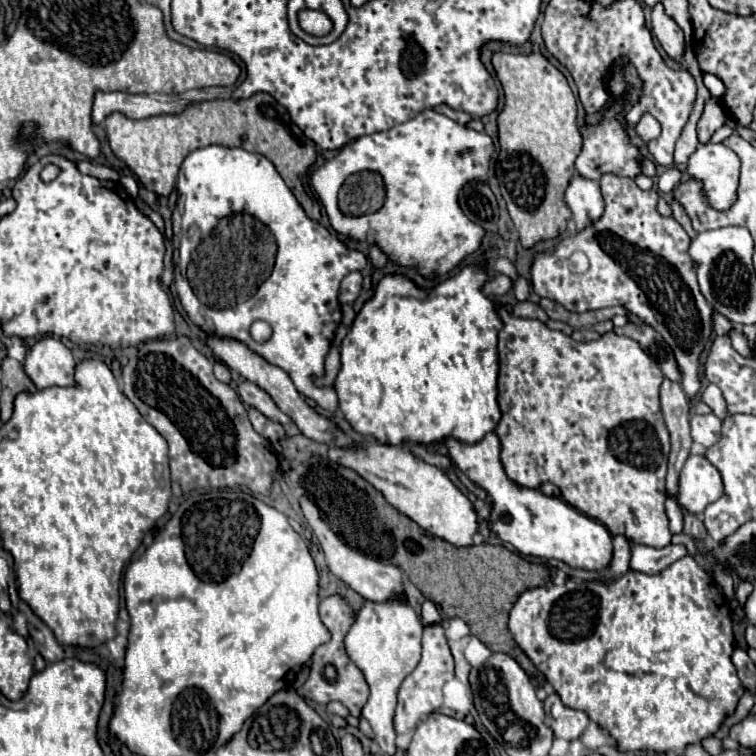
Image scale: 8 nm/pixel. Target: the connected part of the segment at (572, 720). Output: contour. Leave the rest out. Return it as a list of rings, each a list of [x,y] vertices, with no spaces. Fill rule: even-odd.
[[[557,694],[547,696],[543,704],[545,704],[545,724],[553,730],[555,738],[577,740],[585,732],[589,724],[589,716],[585,712],[563,706]]]

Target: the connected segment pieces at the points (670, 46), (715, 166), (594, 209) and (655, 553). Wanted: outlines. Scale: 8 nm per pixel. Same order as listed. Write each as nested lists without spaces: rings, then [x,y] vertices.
[[[657,4],[653,8],[653,32],[661,44],[661,48],[667,52],[669,58],[673,58],[675,62],[683,60],[683,52],[685,52],[685,42],[683,42],[683,30],[675,24],[673,18],[669,18],[663,12],[663,6]]]
[[[703,144],[691,154],[687,170],[705,186],[707,200],[717,210],[727,210],[735,202],[739,182],[739,156],[725,144]]]
[[[575,174],[569,188],[565,190],[565,204],[573,214],[577,232],[581,232],[587,224],[599,220],[603,214],[603,196],[599,184]]]
[[[635,544],[631,552],[633,552],[631,554],[631,570],[637,570],[643,574],[659,574],[669,564],[673,564],[675,560],[689,554],[683,544],[679,544],[679,546],[667,544],[665,548],[659,548],[659,550],[655,550],[651,546]]]

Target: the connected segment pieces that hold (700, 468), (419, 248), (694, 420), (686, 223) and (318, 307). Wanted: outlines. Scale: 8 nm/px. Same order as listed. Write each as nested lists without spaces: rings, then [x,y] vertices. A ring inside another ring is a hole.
[[[689,456],[681,476],[677,502],[691,514],[701,514],[711,502],[723,496],[723,480],[719,470],[703,456]]]
[[[423,110],[415,118],[387,132],[375,132],[371,136],[361,136],[349,142],[339,150],[337,156],[329,158],[323,166],[313,170],[311,184],[321,204],[325,206],[325,212],[329,214],[329,222],[335,228],[335,232],[345,234],[357,242],[375,244],[383,254],[389,256],[393,264],[405,268],[415,266],[417,274],[433,280],[457,268],[461,260],[465,260],[467,256],[475,254],[481,248],[485,230],[479,224],[471,222],[459,208],[459,190],[469,182],[487,184],[487,170],[493,152],[495,152],[493,140],[485,132],[477,132],[467,126],[461,126],[455,120],[437,114],[433,110]],[[361,170],[379,170],[383,174],[383,180],[387,182],[387,206],[383,206],[379,214],[371,214],[371,218],[343,218],[337,206],[337,192],[349,174]]]
[[[695,414],[689,418],[689,424],[691,424],[693,442],[703,444],[705,448],[713,446],[721,436],[721,420],[715,414],[707,414],[707,416]]]
[[[673,200],[671,202],[671,208],[673,208],[673,218],[685,228],[685,232],[691,236],[691,238],[695,238],[697,236],[697,232],[691,228],[691,220],[689,220],[689,216],[687,216],[687,212],[685,212],[685,208],[677,202],[677,200]]]
[[[225,146],[199,148],[191,152],[181,164],[177,194],[177,206],[173,208],[173,244],[179,252],[175,258],[175,288],[179,302],[191,322],[195,322],[209,336],[243,342],[263,360],[285,370],[299,394],[315,400],[323,410],[335,412],[335,390],[331,386],[315,386],[311,376],[325,376],[323,362],[329,352],[333,334],[341,322],[341,306],[337,300],[339,284],[345,274],[363,270],[367,258],[357,250],[349,250],[319,222],[309,220],[275,166],[261,154]],[[239,212],[247,212],[259,218],[273,232],[279,248],[275,268],[271,276],[259,286],[257,294],[249,300],[241,304],[235,302],[235,306],[223,310],[211,310],[195,298],[191,286],[187,286],[187,280],[179,274],[179,269],[182,274],[185,272],[187,262],[191,260],[191,252],[197,248],[201,238],[217,226],[221,218]],[[185,232],[187,240],[183,241]],[[255,320],[265,320],[273,328],[273,336],[263,344],[255,342],[249,334],[249,326]]]

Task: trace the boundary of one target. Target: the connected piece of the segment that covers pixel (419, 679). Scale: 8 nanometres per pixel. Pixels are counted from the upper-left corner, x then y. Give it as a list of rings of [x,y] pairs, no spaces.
[[[441,624],[425,626],[421,660],[419,660],[417,668],[403,680],[403,684],[399,688],[399,704],[397,704],[397,710],[395,710],[395,732],[405,734],[405,732],[413,730],[419,724],[421,718],[439,710],[441,704],[443,704],[441,688],[451,678],[453,678],[453,656],[449,652],[443,626]]]

